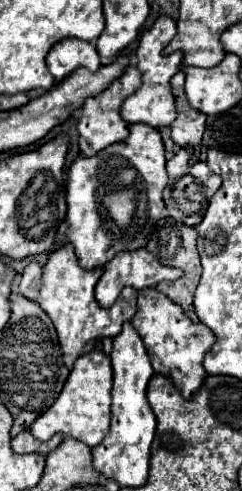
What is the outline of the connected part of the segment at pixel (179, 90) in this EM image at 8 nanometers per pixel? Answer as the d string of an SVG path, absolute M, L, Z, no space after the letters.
M178 71L172 81L172 95L176 99L176 121L170 125L172 129L172 141L180 147L192 147L198 149L200 141L202 141L202 133L204 133L204 125L206 125L206 115L198 113L194 107L190 107L190 103L186 101L186 93L184 93L184 71Z

